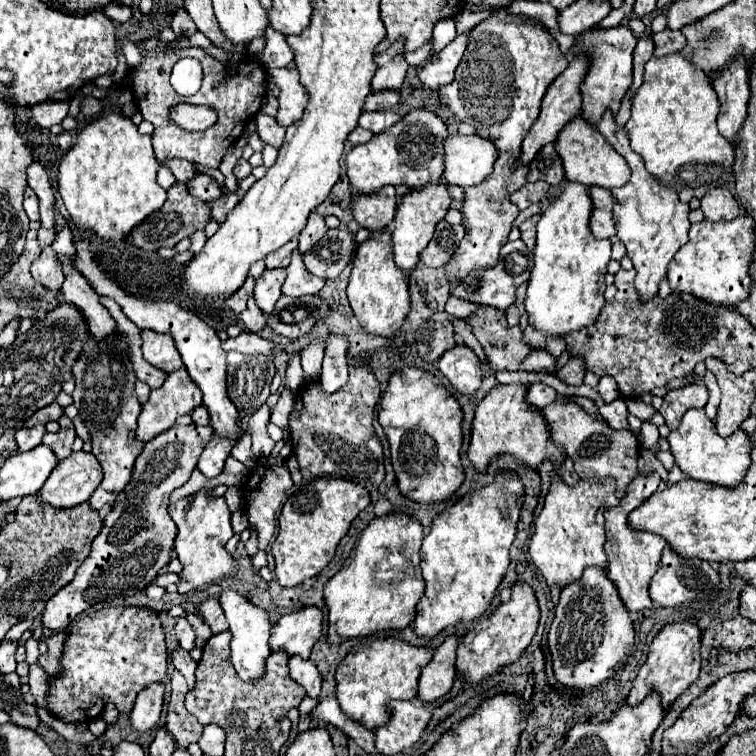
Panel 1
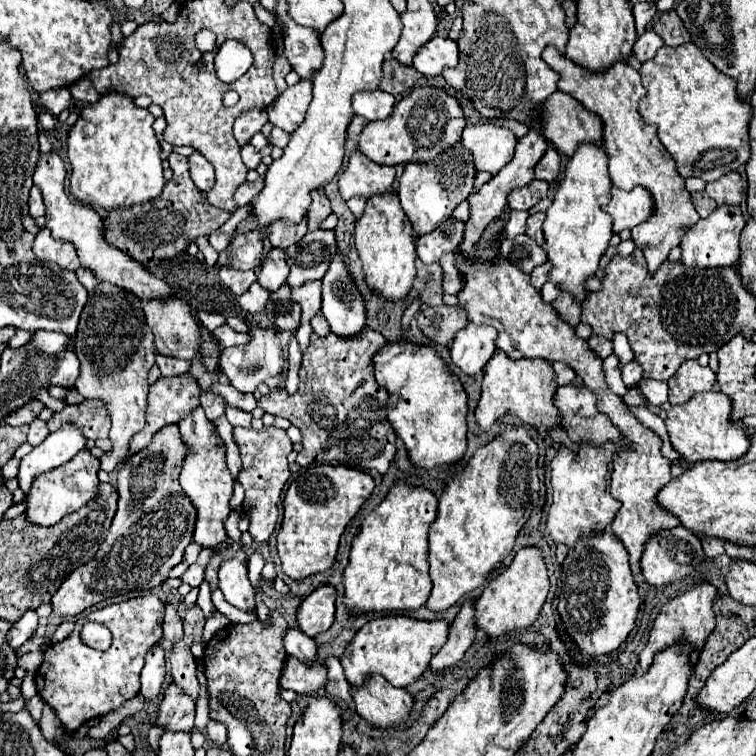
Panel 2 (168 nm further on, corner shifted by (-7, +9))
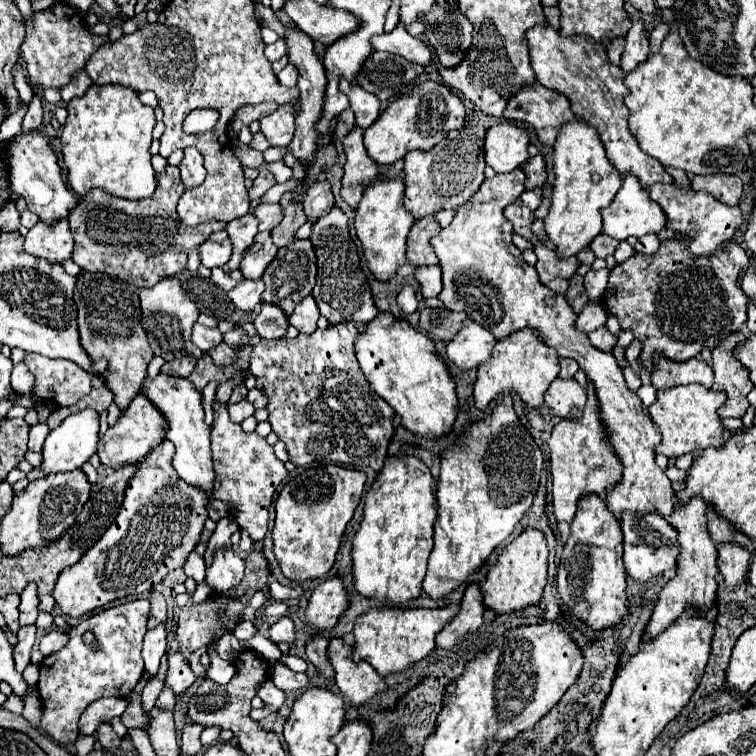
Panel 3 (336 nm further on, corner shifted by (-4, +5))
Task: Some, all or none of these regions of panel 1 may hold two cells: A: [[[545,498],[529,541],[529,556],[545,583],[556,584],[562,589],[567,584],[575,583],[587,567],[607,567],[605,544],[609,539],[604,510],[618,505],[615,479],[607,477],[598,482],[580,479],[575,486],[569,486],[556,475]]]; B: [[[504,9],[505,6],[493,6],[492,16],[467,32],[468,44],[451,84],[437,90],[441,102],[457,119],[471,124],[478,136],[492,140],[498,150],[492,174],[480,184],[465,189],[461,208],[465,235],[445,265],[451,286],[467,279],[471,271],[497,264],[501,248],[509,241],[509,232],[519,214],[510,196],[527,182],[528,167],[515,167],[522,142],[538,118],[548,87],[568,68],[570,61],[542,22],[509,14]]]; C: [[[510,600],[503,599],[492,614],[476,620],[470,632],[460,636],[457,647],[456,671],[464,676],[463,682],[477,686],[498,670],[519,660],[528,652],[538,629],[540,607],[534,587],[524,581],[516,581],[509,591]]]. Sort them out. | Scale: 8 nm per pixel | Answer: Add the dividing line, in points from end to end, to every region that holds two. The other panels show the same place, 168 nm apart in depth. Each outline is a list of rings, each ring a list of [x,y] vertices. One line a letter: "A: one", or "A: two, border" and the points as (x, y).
A: one
B: one
C: one

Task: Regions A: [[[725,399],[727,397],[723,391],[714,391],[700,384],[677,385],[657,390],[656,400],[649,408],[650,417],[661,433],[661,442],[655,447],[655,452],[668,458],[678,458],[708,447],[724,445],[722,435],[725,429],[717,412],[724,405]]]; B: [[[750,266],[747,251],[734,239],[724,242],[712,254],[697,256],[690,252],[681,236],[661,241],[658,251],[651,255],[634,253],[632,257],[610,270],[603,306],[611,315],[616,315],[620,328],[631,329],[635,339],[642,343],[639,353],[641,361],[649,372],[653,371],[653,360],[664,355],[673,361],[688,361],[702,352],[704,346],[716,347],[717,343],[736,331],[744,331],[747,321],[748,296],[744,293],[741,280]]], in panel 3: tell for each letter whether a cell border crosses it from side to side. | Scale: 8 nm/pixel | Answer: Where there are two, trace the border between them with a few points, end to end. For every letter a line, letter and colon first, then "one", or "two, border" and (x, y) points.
A: one
B: one

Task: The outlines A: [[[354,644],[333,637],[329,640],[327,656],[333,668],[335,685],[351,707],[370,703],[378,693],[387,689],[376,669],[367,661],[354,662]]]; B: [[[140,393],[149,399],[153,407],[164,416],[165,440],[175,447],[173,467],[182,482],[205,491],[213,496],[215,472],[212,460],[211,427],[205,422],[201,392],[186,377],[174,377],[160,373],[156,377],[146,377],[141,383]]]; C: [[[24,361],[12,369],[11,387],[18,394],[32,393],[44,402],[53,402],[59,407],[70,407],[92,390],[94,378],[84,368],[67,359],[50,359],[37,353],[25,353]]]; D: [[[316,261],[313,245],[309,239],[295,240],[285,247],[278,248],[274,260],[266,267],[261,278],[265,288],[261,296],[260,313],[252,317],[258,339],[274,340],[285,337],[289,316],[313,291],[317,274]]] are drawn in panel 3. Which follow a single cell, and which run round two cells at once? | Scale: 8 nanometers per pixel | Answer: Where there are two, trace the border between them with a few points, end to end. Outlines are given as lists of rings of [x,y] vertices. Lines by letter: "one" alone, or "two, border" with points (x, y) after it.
A: one
B: one
C: two, border (23, 361), (33, 376), (34, 381), (30, 389), (31, 392)
D: two, border (261, 302), (269, 302), (277, 306), (288, 316)

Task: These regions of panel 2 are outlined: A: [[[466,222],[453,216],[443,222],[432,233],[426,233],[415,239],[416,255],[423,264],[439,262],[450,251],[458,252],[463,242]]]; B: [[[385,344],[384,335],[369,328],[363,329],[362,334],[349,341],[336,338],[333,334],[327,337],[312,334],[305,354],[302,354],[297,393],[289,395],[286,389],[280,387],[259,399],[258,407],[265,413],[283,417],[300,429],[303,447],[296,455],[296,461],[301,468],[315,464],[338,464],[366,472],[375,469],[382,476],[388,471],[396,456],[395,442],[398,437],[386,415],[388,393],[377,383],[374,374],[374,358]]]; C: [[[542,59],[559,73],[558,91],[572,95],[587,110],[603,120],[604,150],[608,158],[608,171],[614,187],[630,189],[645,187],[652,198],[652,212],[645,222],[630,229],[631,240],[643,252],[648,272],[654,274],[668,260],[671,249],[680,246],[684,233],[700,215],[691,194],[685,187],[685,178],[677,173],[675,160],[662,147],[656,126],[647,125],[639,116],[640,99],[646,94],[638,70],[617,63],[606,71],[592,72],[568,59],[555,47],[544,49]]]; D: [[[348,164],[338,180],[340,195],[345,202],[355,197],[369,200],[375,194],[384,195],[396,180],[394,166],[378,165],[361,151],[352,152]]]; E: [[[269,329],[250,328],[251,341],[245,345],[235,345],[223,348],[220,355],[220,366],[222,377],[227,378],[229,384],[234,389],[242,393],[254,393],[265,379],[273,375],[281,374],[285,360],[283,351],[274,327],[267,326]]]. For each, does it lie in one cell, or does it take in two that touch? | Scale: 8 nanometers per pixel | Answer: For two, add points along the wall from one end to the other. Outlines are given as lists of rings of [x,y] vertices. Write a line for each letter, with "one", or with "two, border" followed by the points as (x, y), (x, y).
A: one
B: one
C: one
D: one
E: one

